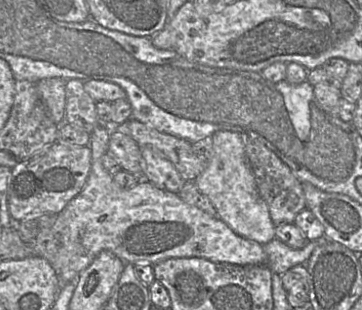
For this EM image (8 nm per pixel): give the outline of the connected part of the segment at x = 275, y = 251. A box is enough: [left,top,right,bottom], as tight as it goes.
[263,236,325,275]

